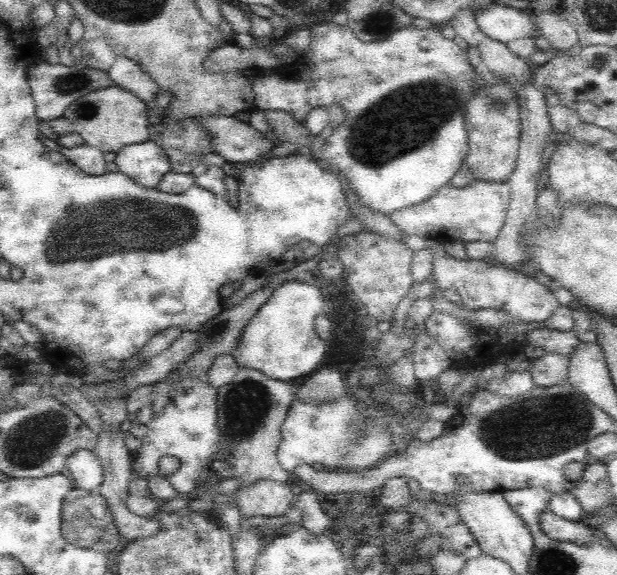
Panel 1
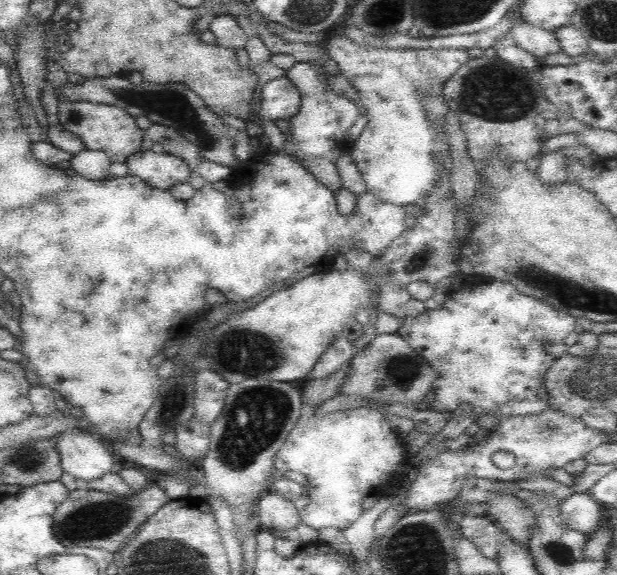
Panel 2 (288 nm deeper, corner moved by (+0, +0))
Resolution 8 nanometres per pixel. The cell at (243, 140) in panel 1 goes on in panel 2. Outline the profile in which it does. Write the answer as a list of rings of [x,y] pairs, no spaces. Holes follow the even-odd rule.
[[[120,76],[88,78],[86,82],[76,84],[76,86],[66,82],[62,86],[62,90],[58,92],[58,98],[66,100],[66,102],[88,102],[88,104],[116,106],[116,108],[122,108],[124,112],[128,112],[132,118],[146,116],[152,124],[172,126],[188,142],[194,142],[202,152],[202,160],[216,162],[216,164],[226,166],[230,170],[240,164],[240,160],[234,156],[236,146],[234,146],[234,140],[232,140],[236,130],[226,126],[220,120],[220,116],[210,112],[206,108],[206,104],[202,102],[202,98],[194,90],[186,88],[184,84],[148,84],[148,82],[142,82],[140,86],[134,86],[130,80],[120,78]]]

